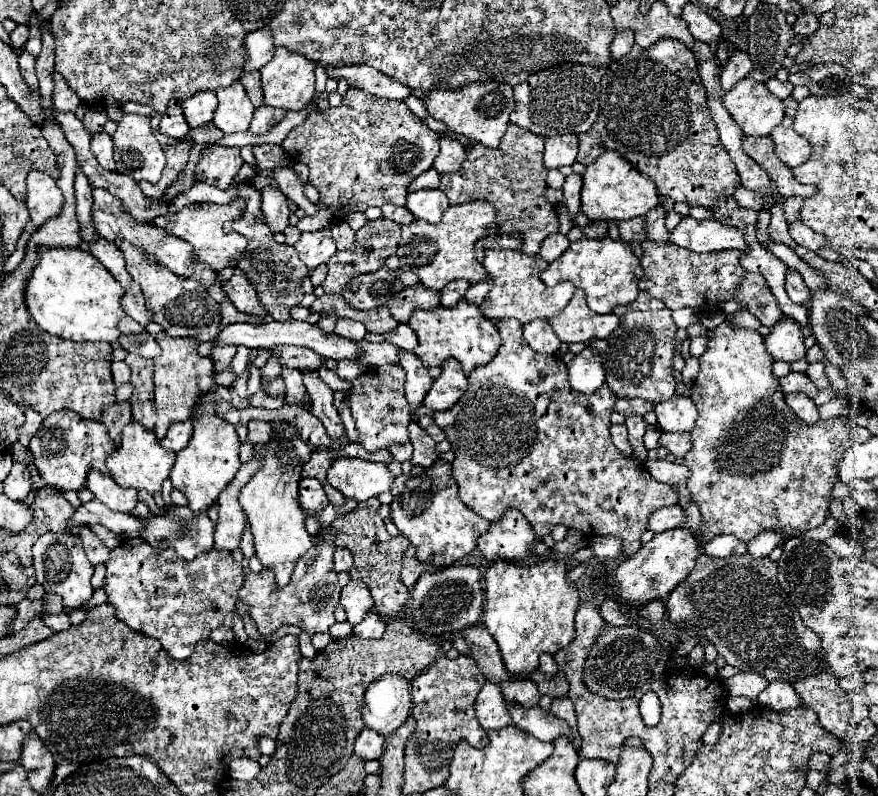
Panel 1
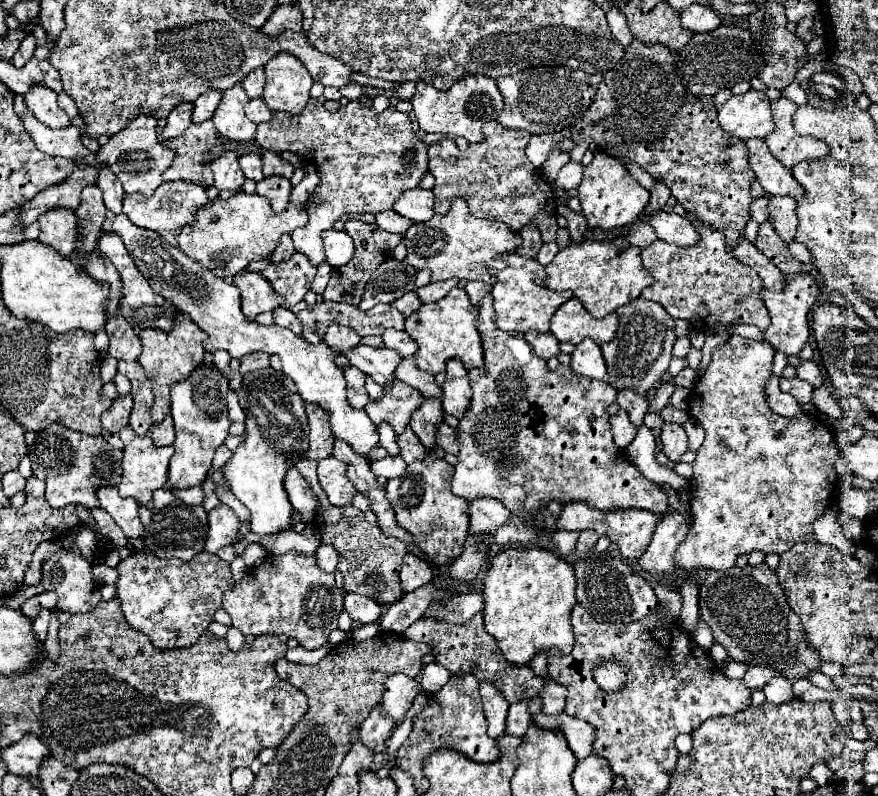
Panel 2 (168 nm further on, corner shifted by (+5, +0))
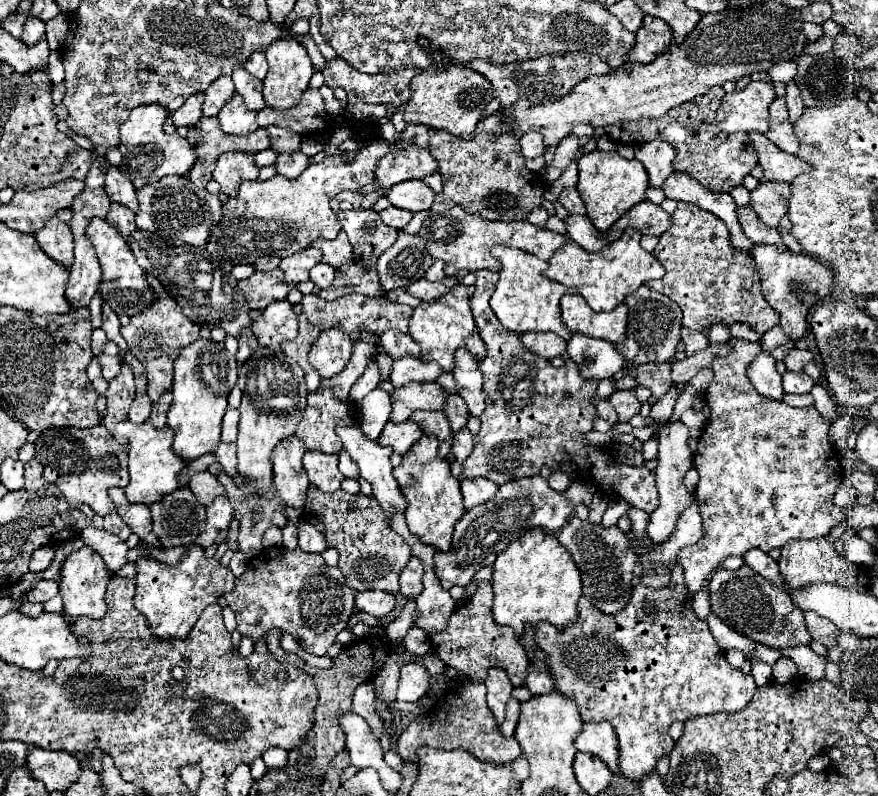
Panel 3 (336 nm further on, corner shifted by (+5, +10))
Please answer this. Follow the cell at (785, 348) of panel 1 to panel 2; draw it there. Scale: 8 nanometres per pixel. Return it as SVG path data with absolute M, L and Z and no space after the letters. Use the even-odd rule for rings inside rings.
M806 272L784 274L784 288L782 290L764 288L760 292L760 298L762 298L762 302L768 308L770 318L772 318L772 324L764 330L764 340L770 342L776 350L784 352L786 356L798 354L804 348L804 344L808 342L808 338L810 338L808 312L818 302L818 296L820 296L820 288L818 288L816 280Z

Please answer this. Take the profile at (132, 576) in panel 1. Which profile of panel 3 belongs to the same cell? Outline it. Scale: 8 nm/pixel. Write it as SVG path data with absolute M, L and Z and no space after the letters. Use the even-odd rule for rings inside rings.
M188 546L188 552L176 564L164 564L150 556L140 556L136 562L136 594L134 608L146 616L152 632L162 640L184 638L200 618L202 610L234 588L234 574L222 566L218 558L206 558L204 548Z

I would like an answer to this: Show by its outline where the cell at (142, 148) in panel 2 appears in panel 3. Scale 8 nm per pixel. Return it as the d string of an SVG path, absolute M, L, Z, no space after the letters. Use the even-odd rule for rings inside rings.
M148 104L148 106L138 106L132 110L130 118L122 124L120 128L120 152L122 152L122 164L120 170L128 174L132 180L134 188L142 188L150 182L158 182L160 178L168 174L178 174L184 176L192 164L196 162L196 154L182 138L180 134L166 134L164 132L164 122L166 122L168 110L164 110L158 104Z

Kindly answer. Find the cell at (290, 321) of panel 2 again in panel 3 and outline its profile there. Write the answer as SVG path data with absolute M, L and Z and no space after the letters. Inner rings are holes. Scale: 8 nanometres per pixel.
M288 300L272 302L264 308L262 316L254 320L254 334L260 346L274 348L282 342L296 338L298 334L298 316Z

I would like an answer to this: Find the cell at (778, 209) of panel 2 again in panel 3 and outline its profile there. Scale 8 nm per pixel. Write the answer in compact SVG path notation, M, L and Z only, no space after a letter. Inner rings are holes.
M760 182L758 188L752 192L752 208L764 224L776 228L780 218L788 210L788 198L790 198L790 184Z

